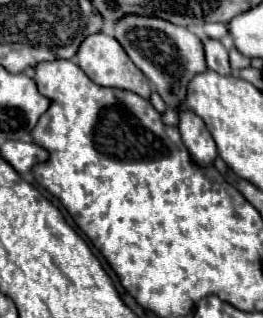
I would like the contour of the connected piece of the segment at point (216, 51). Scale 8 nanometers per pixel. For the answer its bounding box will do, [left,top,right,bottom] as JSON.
[203,39,231,75]

